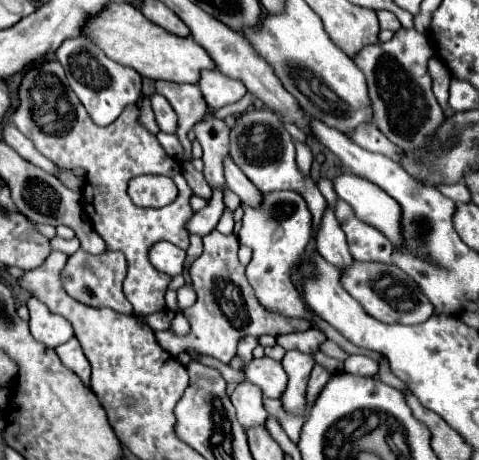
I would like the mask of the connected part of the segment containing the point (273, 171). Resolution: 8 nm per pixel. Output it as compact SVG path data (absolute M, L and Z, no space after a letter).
M253 109L237 117L231 129L231 157L259 191L269 193L269 191L291 189L301 193L311 211L313 233L319 231L319 219L323 219L323 213L329 205L321 195L321 191L317 189L317 181L311 175L303 175L299 171L295 163L295 143L291 135L285 131L285 125L271 109Z

